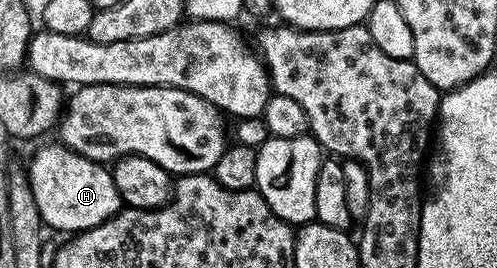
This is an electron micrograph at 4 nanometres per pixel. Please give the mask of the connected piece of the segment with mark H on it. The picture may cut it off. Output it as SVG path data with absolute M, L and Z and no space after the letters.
M53 141L39 148L32 157L30 165L27 165L27 174L42 222L48 228L50 226L57 231L67 232L67 235L99 226L111 217L115 217L123 207L123 200L117 191L114 174L104 164L85 159L72 149L65 148L60 142Z

